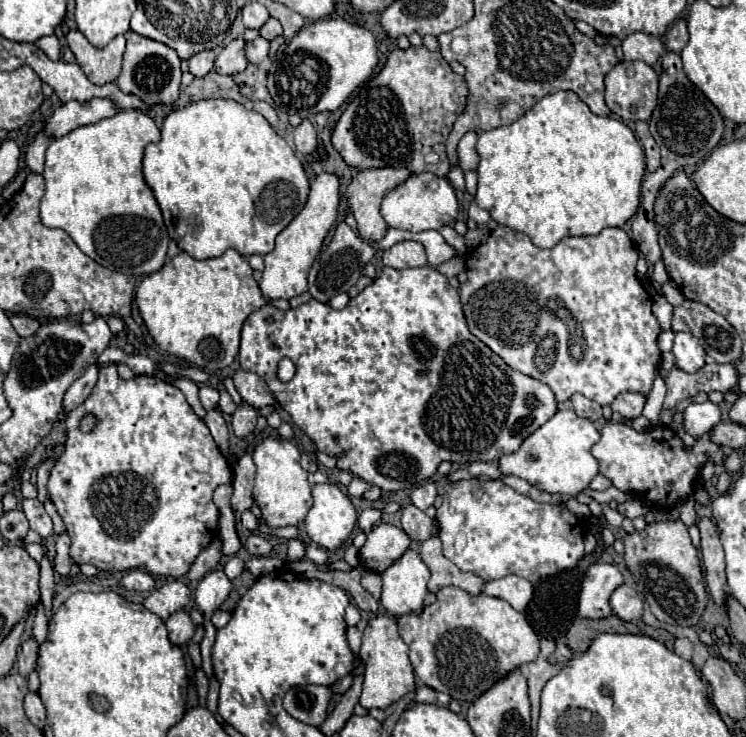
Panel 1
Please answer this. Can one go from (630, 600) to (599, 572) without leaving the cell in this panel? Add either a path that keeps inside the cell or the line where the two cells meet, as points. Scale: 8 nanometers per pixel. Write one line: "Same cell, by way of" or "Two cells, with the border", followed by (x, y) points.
Two cells, with the border (613, 614), (610, 597), (620, 585), (627, 581)

